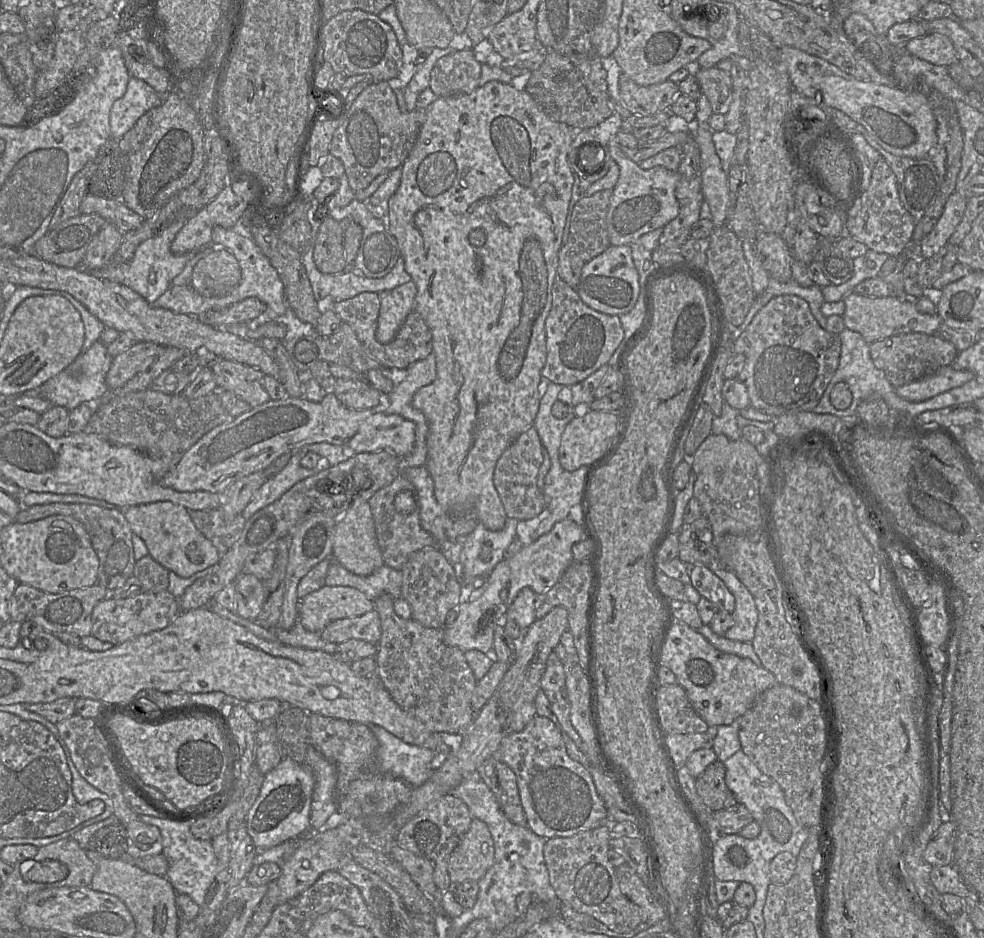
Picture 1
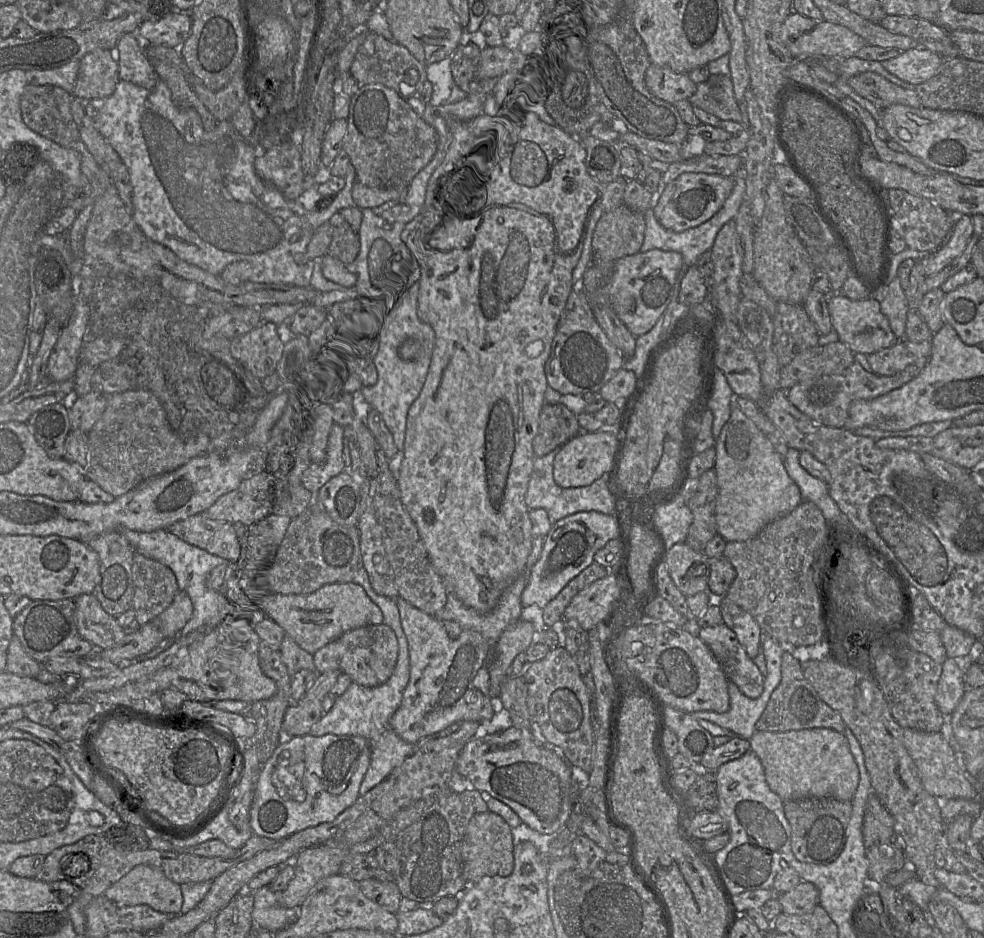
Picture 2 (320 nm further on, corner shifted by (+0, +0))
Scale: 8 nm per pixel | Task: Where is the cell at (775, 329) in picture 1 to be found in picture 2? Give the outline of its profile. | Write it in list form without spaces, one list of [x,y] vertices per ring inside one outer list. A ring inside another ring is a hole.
[[[920,360],[907,366],[901,372],[892,376],[879,376],[865,371],[854,361],[841,374],[823,375],[802,380],[785,391],[787,400],[800,412],[810,417],[814,422],[834,428],[842,428],[848,419],[849,408],[855,400],[872,400],[890,391],[900,388],[915,378],[925,367],[928,360]]]

